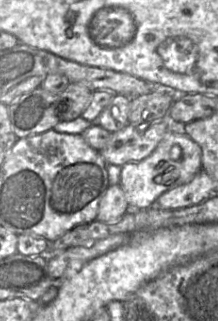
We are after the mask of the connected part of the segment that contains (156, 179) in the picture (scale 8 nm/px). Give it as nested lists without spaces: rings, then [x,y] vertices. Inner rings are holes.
[[[172,125],[154,151],[146,158],[121,167],[120,186],[131,210],[154,206],[161,194],[190,181],[202,170],[202,150],[182,132],[182,125]]]

